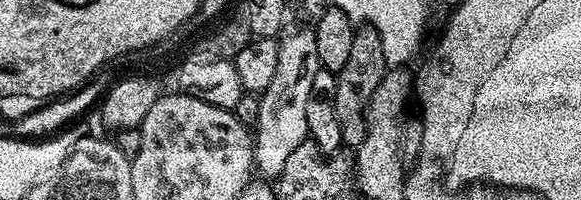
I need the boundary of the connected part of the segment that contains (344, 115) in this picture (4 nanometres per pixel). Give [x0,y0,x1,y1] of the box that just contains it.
[331,25,390,149]

